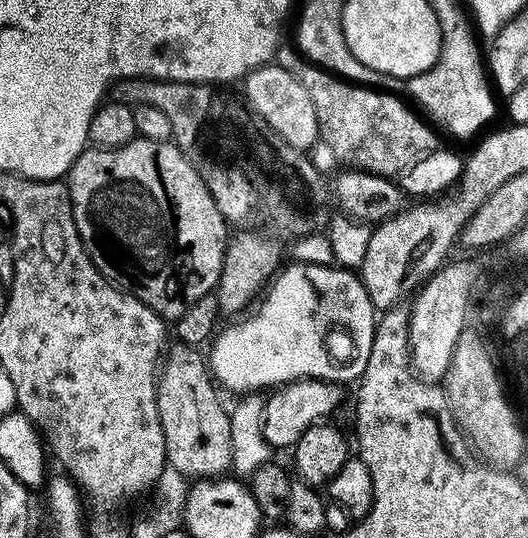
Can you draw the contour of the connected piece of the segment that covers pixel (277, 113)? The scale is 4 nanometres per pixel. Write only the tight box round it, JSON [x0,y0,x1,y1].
[246,62,320,150]

